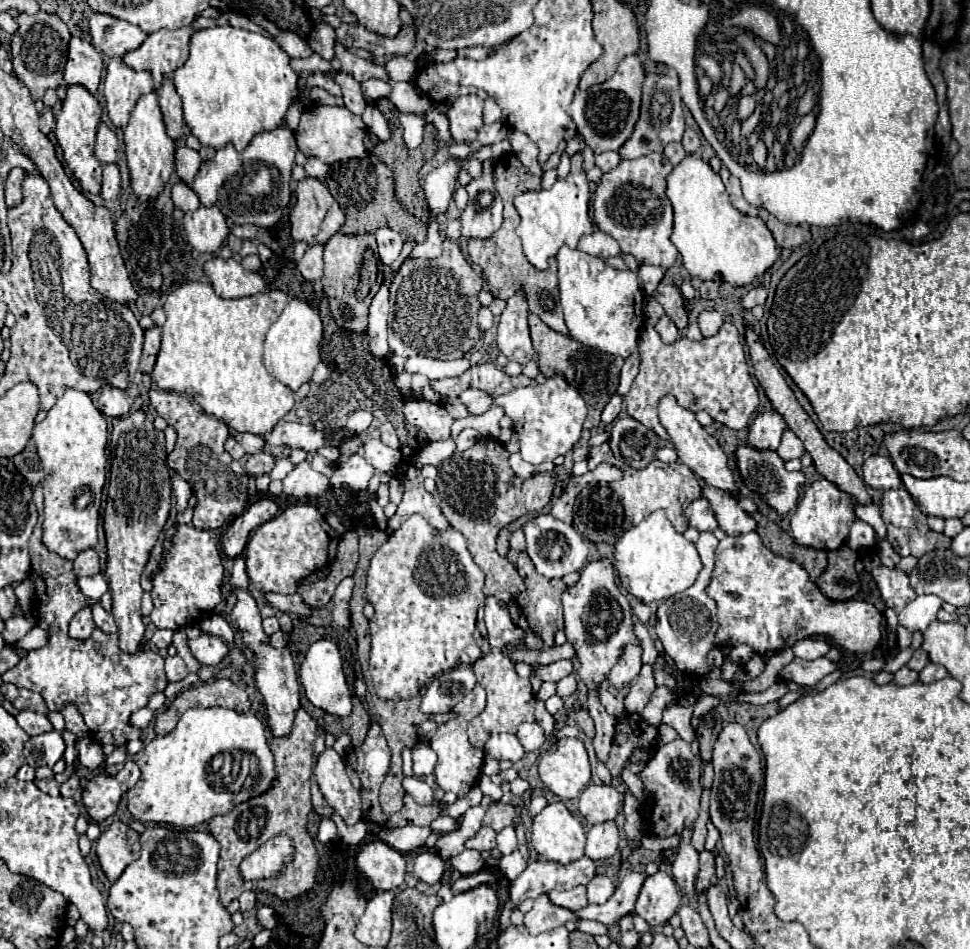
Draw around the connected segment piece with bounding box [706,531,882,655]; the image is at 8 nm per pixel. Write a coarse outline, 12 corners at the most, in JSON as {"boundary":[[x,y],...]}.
{"boundary":[[756,531],[724,537],[706,593],[716,647],[882,639],[872,603],[832,601]]}

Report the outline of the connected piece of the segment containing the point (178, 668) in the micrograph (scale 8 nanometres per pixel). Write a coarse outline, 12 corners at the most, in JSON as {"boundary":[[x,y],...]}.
{"boundary":[[178,655],[166,659],[168,681],[182,681],[188,675]]}

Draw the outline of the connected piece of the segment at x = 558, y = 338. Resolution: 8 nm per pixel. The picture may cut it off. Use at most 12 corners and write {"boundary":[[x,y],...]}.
{"boundary":[[529,313],[540,373],[586,401],[586,429],[620,383],[622,357],[560,335]]}

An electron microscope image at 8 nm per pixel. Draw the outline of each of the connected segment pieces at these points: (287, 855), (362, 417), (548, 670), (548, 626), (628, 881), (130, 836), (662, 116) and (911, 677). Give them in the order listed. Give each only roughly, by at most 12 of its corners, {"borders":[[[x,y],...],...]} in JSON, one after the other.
{"borders":[[[276,835],[242,861],[246,881],[282,875],[294,841]],[[354,411],[348,417],[346,429],[360,435],[368,429],[372,415],[368,411]],[[572,661],[548,663],[534,667],[534,675],[540,681],[558,683],[570,671]],[[520,553],[526,583],[516,603],[546,647],[564,627],[562,579],[546,579]],[[644,871],[628,873],[616,893],[600,907],[576,911],[580,919],[604,925],[634,911]],[[114,821],[96,841],[106,877],[116,881],[140,855],[138,833]],[[646,75],[642,111],[624,159],[682,141],[678,77]],[[902,667],[894,673],[894,685],[912,685],[918,679],[916,671]]]}

